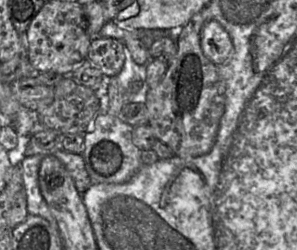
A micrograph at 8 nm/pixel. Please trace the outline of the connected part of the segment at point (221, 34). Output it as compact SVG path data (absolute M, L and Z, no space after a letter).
M209 20L203 25L200 45L204 55L217 66L225 64L233 52L233 43L228 32L216 20Z

